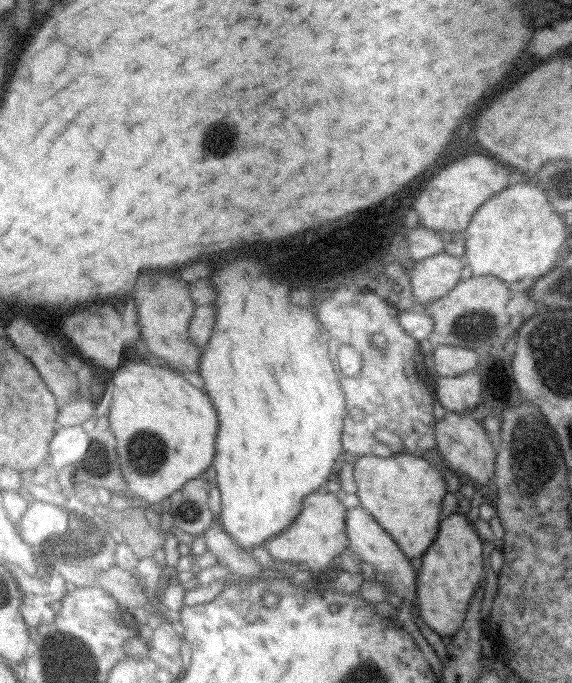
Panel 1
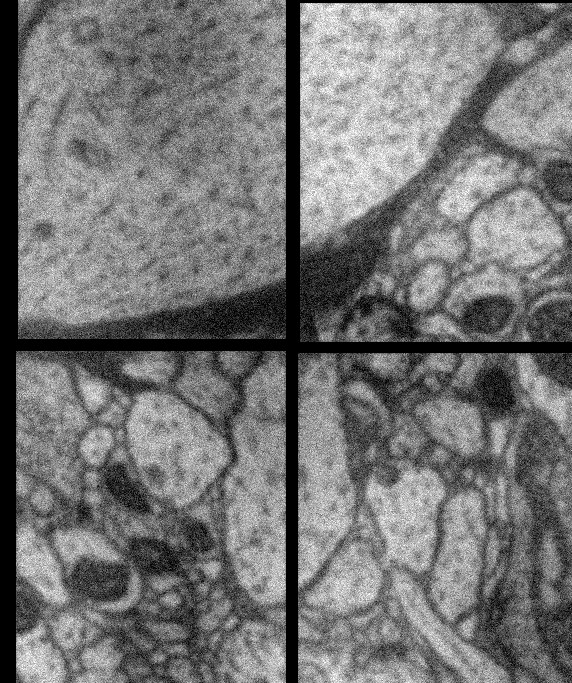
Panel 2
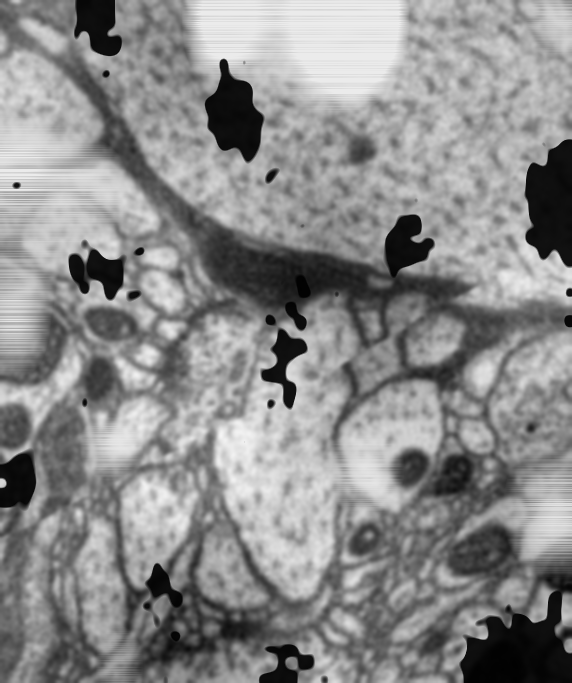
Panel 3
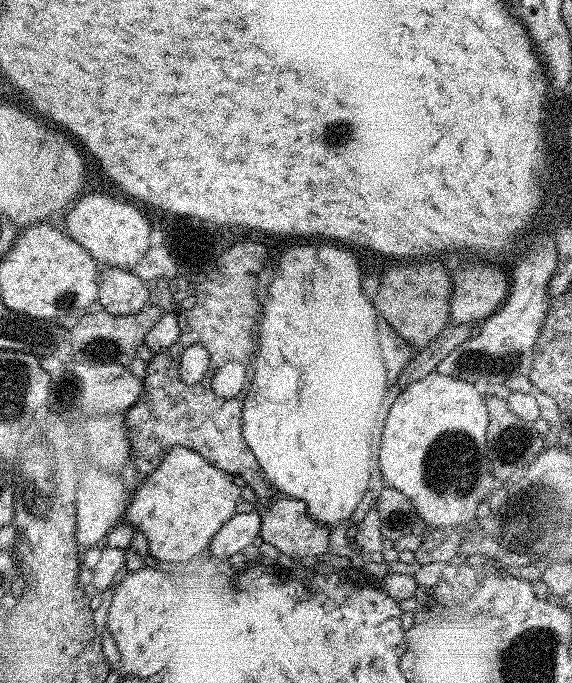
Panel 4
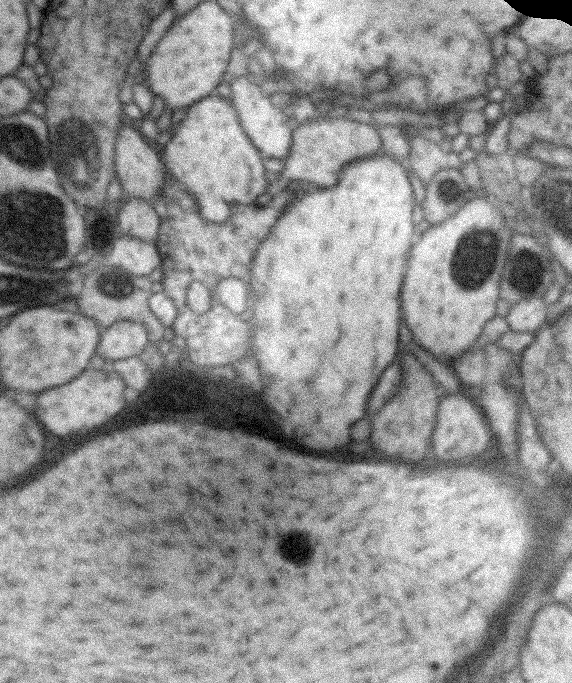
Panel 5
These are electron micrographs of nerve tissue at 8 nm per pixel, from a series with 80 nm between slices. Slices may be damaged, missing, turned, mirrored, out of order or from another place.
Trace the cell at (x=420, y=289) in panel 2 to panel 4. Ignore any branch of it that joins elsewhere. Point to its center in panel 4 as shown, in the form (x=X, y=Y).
(x=123, y=295)

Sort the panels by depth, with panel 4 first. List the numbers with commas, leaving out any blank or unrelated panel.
4, 5, 1, 3, 2

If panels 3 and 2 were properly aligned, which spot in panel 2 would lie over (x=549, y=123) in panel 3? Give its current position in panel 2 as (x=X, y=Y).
(x=67, y=149)

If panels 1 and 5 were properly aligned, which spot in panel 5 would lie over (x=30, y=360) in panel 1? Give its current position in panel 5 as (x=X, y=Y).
(x=528, y=408)

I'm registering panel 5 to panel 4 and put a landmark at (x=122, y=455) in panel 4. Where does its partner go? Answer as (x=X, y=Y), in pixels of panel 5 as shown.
(x=149, y=197)

